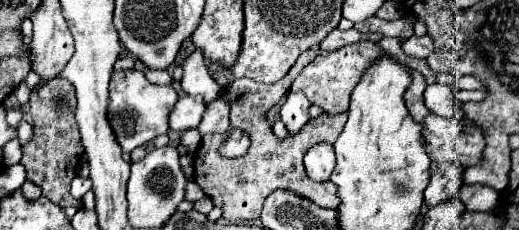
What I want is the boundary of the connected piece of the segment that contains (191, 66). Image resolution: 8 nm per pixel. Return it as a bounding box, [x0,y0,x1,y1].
[182,49,222,103]

